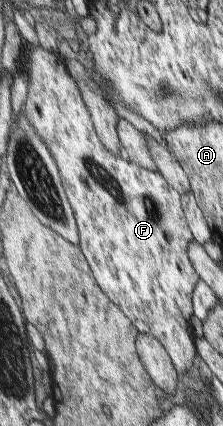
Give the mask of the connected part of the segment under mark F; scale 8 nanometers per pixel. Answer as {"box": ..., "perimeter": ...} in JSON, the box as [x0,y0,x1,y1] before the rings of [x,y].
{"box":[23,45,197,374],"perimeter":[[[41,45],[31,50],[28,55],[28,94],[23,106],[25,117],[29,117],[59,167],[59,175],[65,183],[65,193],[77,221],[81,253],[105,297],[132,320],[139,334],[160,340],[177,374],[185,374],[191,365],[195,365],[195,351],[185,319],[191,315],[189,295],[197,283],[197,272],[188,258],[187,250],[194,240],[179,207],[179,193],[160,172],[147,171],[136,163],[109,153],[95,135],[89,111],[81,99],[79,84],[62,55],[51,53]]]}

